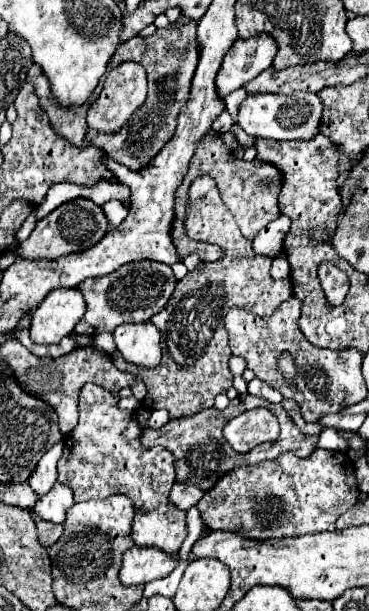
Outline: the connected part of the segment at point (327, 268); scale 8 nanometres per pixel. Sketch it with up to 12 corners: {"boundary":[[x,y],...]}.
{"boundary":[[333,263],[317,273],[329,305],[339,305],[349,289],[349,277]]}

